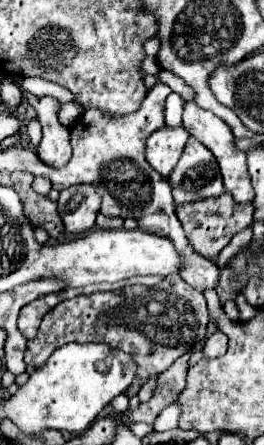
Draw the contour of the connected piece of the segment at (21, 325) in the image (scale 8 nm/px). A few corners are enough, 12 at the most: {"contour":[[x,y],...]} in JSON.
{"contour":[[94,284],[84,288],[64,288],[46,294],[20,310],[18,330],[32,340],[42,316],[58,302],[96,290],[116,290],[118,284]]}

